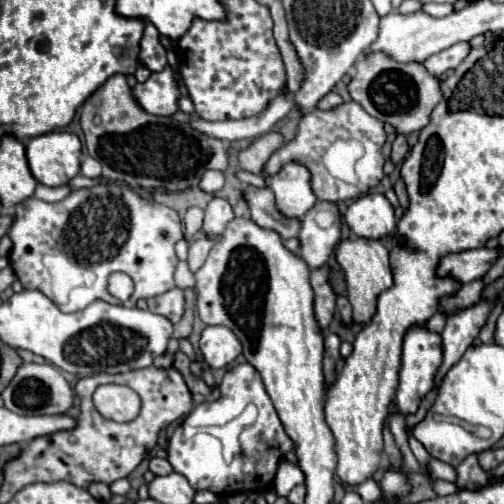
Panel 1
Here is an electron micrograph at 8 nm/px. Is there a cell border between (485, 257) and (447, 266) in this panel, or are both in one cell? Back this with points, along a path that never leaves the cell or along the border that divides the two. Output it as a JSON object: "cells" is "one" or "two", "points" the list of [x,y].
{"cells":"one","points":[[460,267],[450,262]]}

